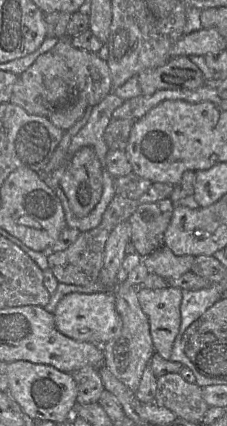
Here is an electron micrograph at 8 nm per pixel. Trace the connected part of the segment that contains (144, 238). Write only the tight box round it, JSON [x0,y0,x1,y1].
[128,198,173,258]

